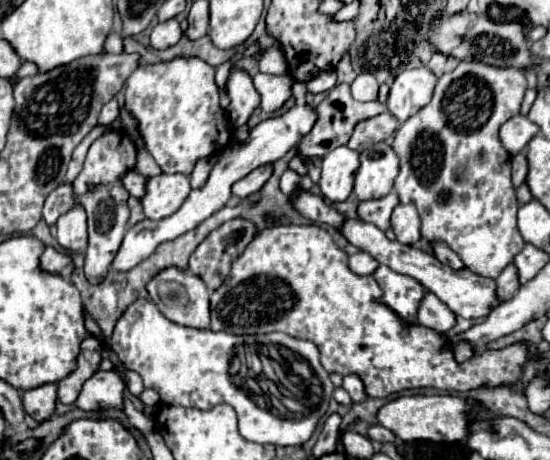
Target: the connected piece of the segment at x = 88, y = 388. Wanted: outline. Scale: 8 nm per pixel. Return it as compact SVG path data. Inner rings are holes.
M96 370L90 380L82 386L82 392L78 400L74 402L82 410L96 410L96 408L122 408L122 394L124 394L124 382L116 372L104 372Z

